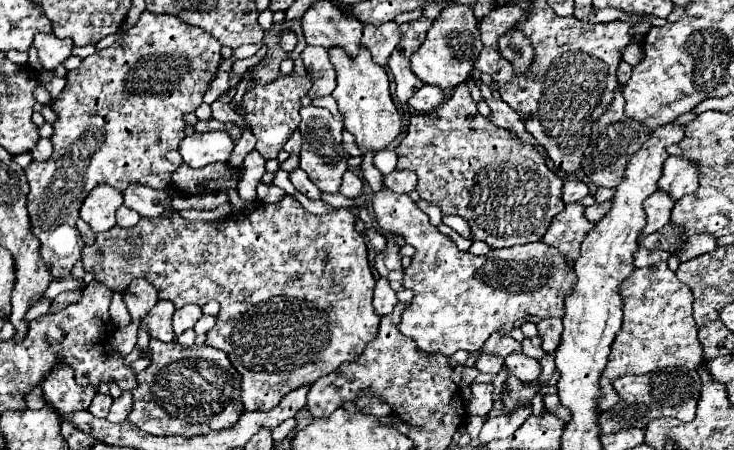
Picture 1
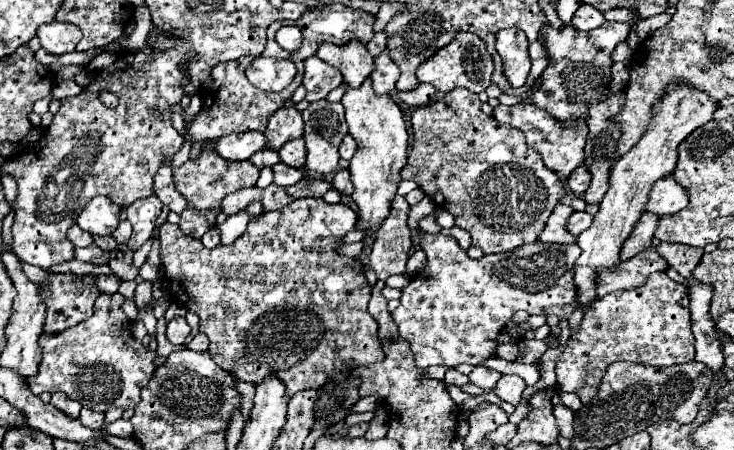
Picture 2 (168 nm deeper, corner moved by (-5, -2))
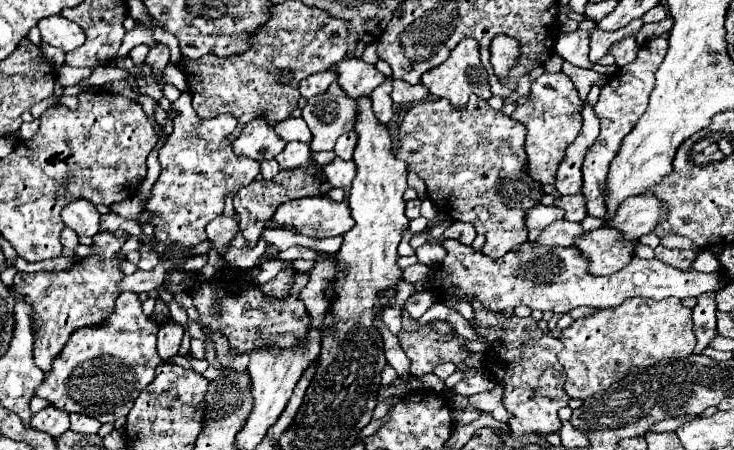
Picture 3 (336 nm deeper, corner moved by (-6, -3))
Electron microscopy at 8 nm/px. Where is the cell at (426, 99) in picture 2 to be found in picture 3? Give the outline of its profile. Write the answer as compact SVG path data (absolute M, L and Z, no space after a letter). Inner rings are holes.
M393 80L393 92L391 92L391 98L395 104L415 104L415 102L423 102L427 100L429 92L423 84L417 84L417 86L411 86L407 82L401 82L401 80Z

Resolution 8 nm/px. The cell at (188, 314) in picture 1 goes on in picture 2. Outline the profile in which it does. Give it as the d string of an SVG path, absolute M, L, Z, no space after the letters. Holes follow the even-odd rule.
M174 317L168 327L166 327L166 337L172 345L180 345L186 341L186 337L190 335L190 325L186 323L184 317Z

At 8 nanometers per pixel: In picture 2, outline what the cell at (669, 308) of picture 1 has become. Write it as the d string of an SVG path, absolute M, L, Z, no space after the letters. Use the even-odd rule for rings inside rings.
M666 273L662 275L650 275L650 281L646 281L646 287L640 287L638 291L614 291L600 301L594 301L582 317L580 329L570 331L570 339L560 353L556 361L556 375L562 391L576 393L584 405L592 401L592 397L598 391L600 379L608 365L614 361L632 361L642 365L656 365L656 367L668 367L678 363L694 361L694 335L690 331L690 309L680 305L680 299L688 295L686 285L678 285L672 281Z

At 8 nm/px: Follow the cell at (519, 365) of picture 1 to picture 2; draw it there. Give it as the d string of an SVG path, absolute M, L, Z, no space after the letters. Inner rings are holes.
M502 375L492 391L494 391L496 397L500 397L502 401L508 401L508 403L512 403L516 407L520 403L520 399L522 399L524 389L526 389L526 383L524 383L522 377Z

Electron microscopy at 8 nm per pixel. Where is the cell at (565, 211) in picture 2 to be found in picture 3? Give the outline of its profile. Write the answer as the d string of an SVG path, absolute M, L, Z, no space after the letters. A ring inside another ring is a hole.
M535 206L531 208L531 212L527 212L527 228L529 228L529 240L535 242L541 232L553 224L555 220L563 218L563 210L557 206Z

